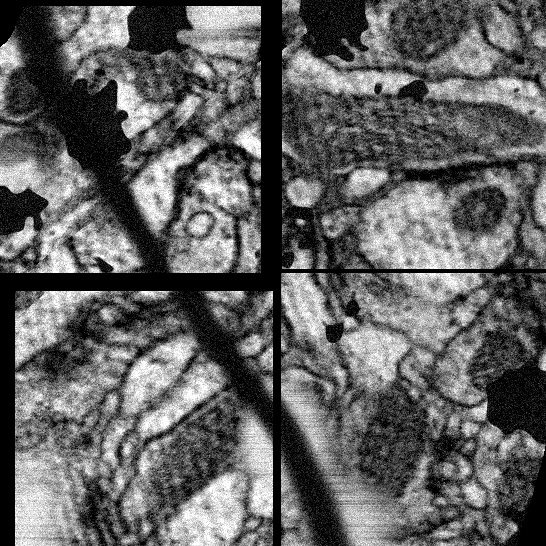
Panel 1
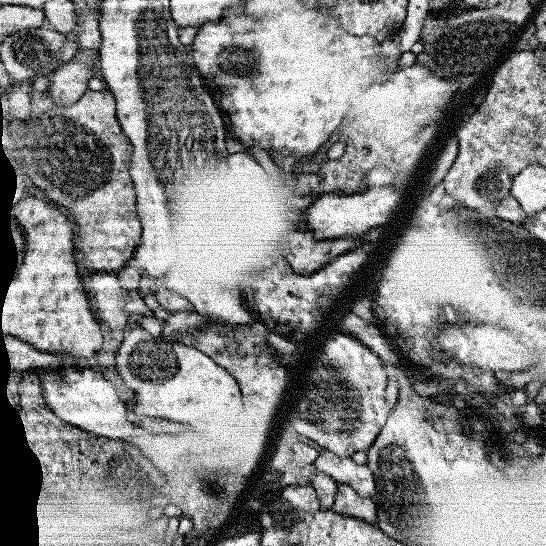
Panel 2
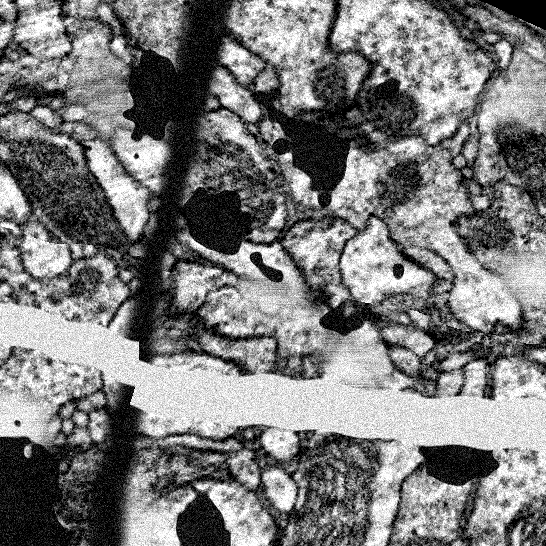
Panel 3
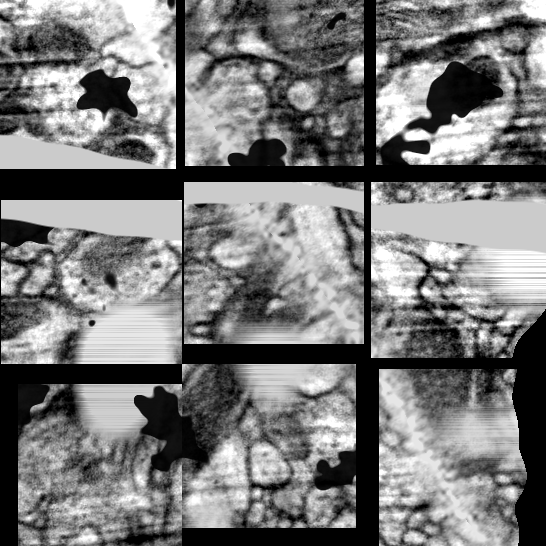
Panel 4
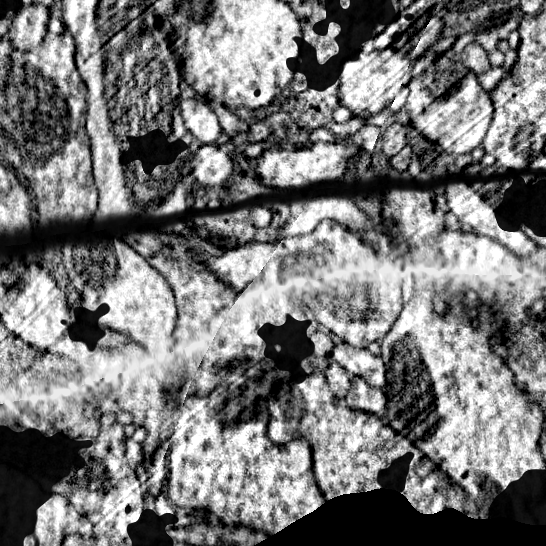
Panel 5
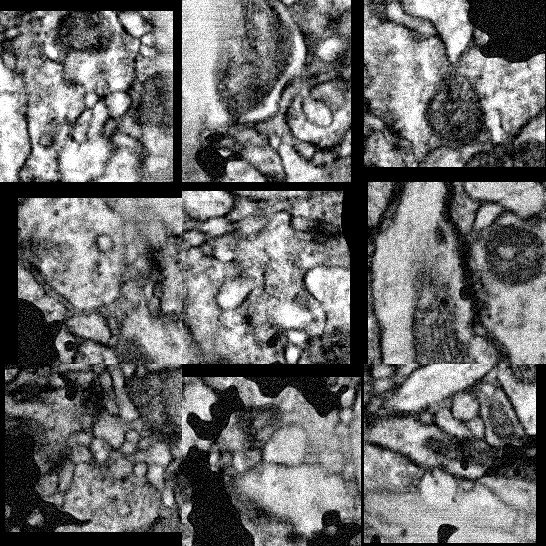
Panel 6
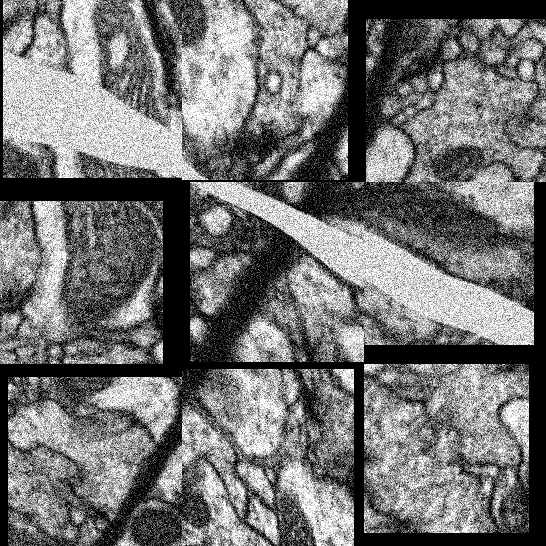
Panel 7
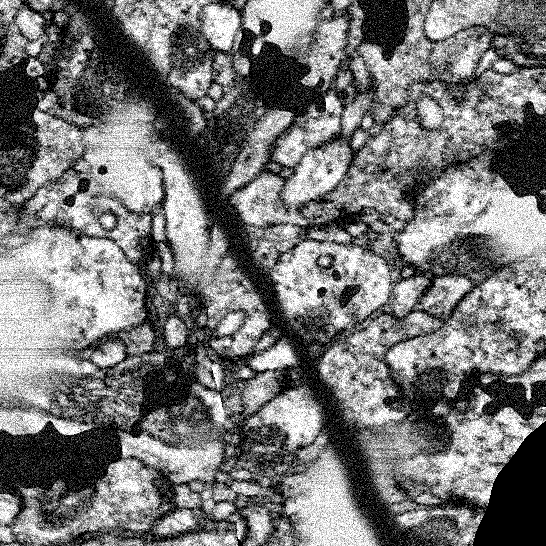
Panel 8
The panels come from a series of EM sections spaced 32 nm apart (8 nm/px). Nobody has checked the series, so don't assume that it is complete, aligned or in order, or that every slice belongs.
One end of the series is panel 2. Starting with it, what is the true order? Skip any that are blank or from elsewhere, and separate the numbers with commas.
2, 5, 3, 1, 4, 7, 8, 6

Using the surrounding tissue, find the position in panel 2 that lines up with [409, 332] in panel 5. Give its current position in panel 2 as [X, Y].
[396, 441]

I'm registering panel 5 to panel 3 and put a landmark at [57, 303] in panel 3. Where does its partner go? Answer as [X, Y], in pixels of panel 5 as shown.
[545, 112]

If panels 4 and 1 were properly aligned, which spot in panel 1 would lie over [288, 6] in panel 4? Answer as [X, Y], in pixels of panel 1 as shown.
[309, 101]

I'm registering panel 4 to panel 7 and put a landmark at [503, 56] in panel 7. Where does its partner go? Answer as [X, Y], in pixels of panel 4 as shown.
[432, 518]

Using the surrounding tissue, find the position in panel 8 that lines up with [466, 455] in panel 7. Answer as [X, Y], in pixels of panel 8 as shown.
[462, 76]

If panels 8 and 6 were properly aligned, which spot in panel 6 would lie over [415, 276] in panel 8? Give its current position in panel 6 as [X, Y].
[108, 330]

